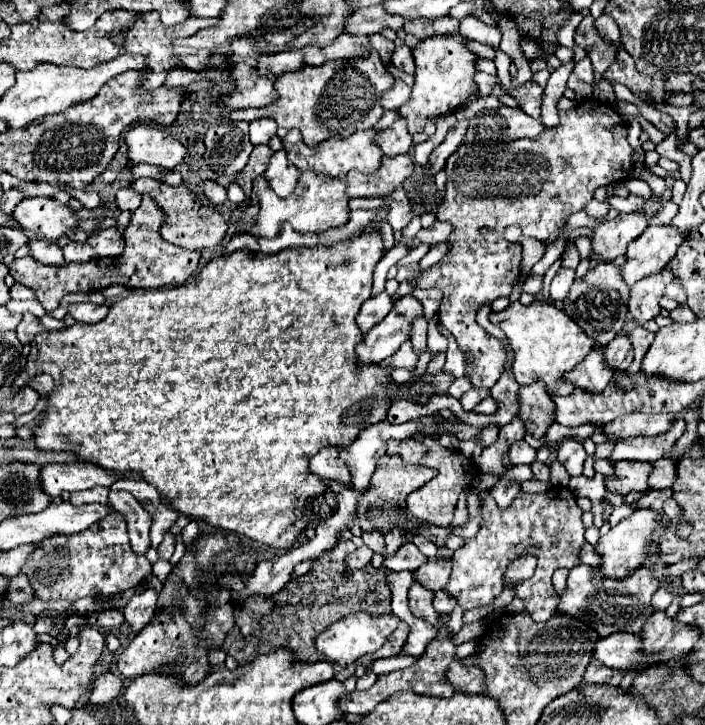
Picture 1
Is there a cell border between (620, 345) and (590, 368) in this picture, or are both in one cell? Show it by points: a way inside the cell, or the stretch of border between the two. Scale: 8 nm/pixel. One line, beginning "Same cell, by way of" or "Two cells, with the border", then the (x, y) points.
Two cells, with the border (605, 349), (605, 354), (603, 355), (603, 365), (604, 368), (610, 369), (612, 373)

